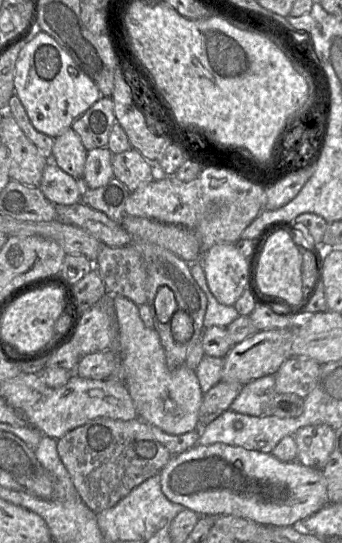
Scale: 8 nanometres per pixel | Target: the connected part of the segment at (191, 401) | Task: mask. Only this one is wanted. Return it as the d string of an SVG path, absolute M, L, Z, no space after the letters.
M114 296L118 322L118 352L124 368L124 383L136 407L138 418L170 435L185 434L199 428L198 414L203 393L196 372L186 364L170 370L165 351L155 329L147 328L139 315L139 306L128 298Z

